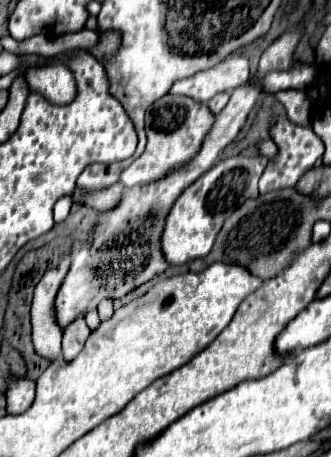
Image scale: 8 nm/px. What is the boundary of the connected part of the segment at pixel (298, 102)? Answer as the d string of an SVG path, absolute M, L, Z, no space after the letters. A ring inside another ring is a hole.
M282 90L274 94L286 108L286 114L292 122L296 124L304 124L304 122L312 122L312 106L306 98L304 92L300 90Z

